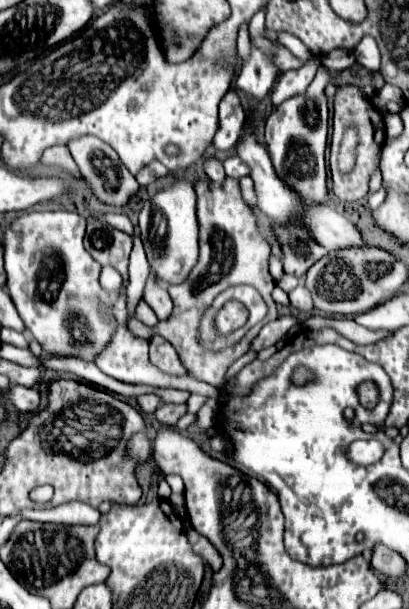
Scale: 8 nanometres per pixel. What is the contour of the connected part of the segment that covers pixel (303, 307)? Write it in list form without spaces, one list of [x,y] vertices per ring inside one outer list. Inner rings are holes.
[[[302,284],[294,292],[290,292],[290,302],[300,312],[312,312],[314,310],[314,306],[312,306],[312,294]]]

